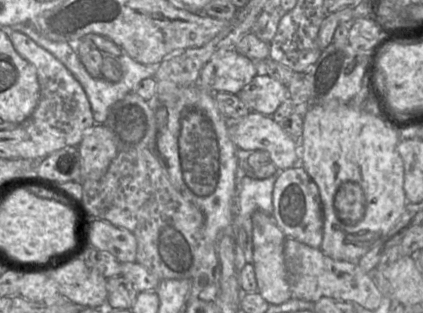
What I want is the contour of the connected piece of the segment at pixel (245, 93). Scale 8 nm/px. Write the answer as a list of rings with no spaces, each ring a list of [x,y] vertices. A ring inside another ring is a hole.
[[[257,74],[237,96],[251,111],[271,116],[289,97],[289,91],[287,85],[269,75]]]

